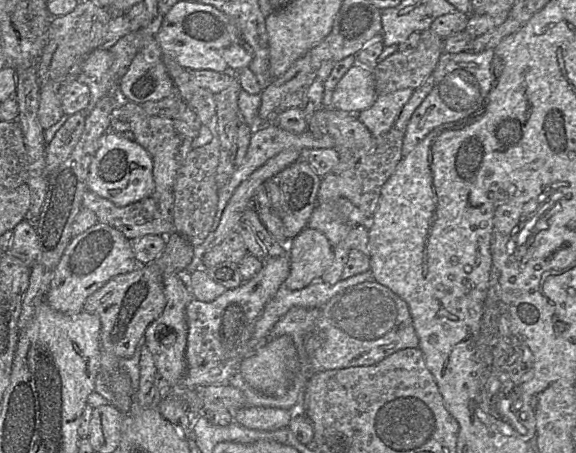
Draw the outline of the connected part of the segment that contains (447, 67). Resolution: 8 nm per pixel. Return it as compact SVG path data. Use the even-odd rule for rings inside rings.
M493 49L480 53L443 53L434 69L433 87L412 114L404 134L402 156L408 155L424 137L442 124L463 120L478 113L492 88Z

